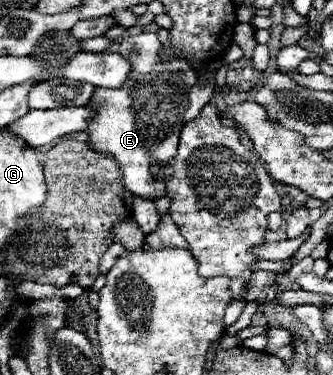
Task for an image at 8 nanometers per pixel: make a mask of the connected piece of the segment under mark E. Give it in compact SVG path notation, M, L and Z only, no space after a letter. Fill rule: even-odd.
M139 33L125 39L119 47L119 53L131 63L131 77L121 89L95 89L91 103L97 105L97 115L89 123L89 145L101 155L109 155L117 161L119 171L123 175L123 185L137 197L157 199L165 195L165 185L169 177L173 177L171 161L177 155L179 133L185 125L185 111L187 111L187 95L189 89L197 81L197 71L181 59L163 59L161 57L161 41L157 33Z

